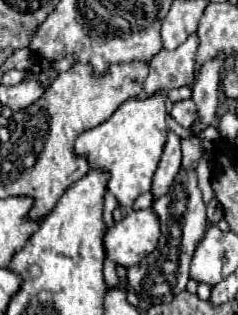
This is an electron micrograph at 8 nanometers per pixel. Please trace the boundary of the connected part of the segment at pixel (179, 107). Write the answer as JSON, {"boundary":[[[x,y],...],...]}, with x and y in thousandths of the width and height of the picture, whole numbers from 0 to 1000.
{"boundary":[[[790,311],[790,317],[756,317],[756,324],[731,324],[731,337],[723,337],[723,349],[714,349],[714,368],[723,368],[756,400],[773,400],[773,406],[807,400],[815,381],[832,375],[832,368],[824,368],[824,337],[815,337],[815,324],[807,324],[798,311]]]}

